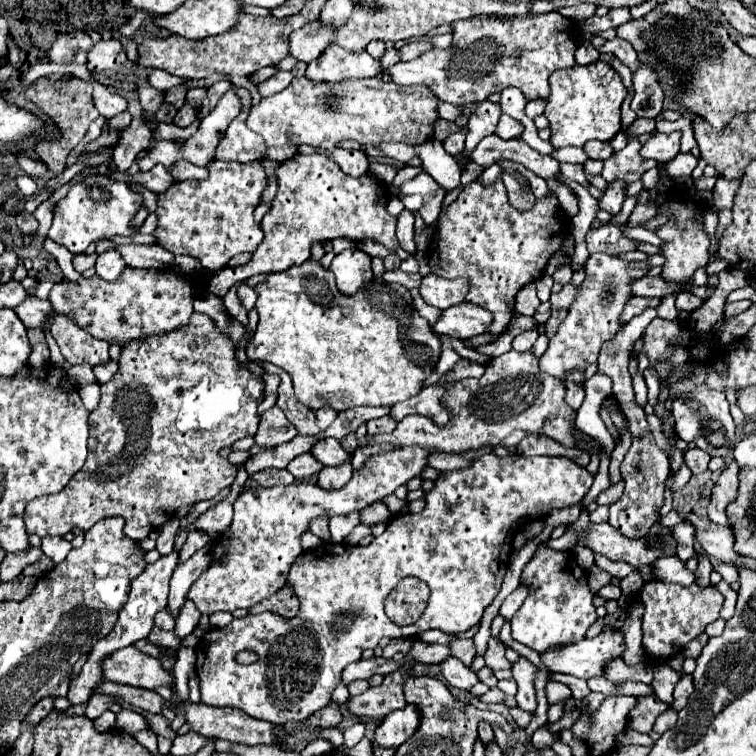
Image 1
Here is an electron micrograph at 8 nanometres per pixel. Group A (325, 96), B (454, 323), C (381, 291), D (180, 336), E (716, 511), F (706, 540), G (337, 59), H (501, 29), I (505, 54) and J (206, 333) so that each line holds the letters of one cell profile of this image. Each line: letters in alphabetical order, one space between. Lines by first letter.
A
B
C
D J
E
F
G
H I

